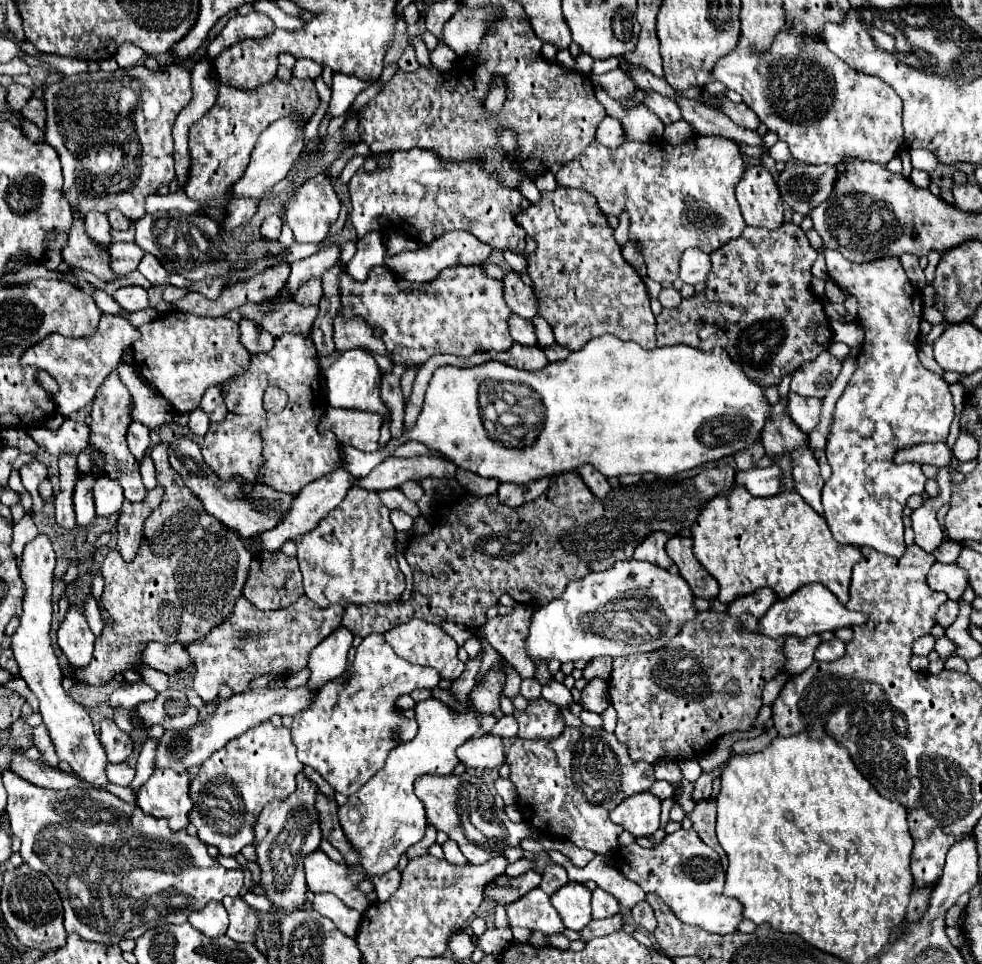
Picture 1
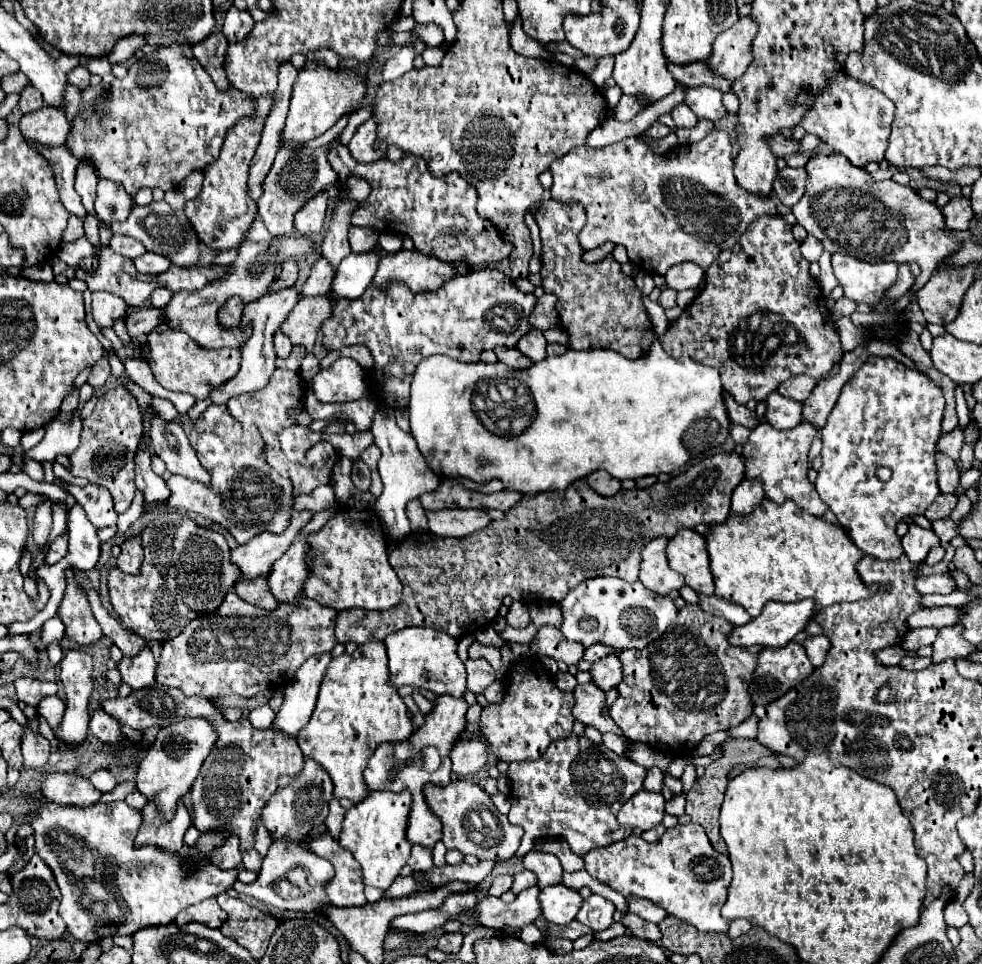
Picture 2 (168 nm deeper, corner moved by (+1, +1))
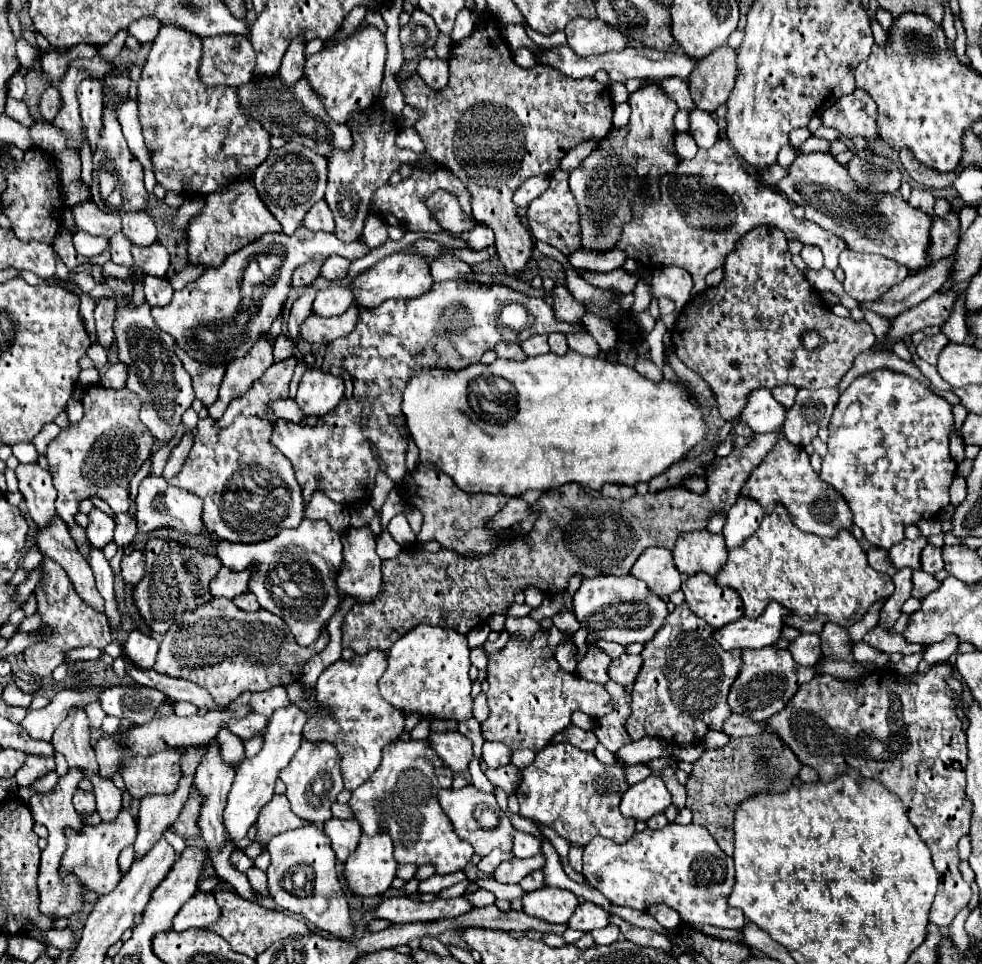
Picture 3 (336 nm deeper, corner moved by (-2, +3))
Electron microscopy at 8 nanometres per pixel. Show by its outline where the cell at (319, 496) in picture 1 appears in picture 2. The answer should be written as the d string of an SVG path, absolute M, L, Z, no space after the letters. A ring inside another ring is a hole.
M299 511L293 515L293 521L283 535L273 537L271 533L261 533L257 537L253 537L253 541L249 541L249 545L239 545L237 549L233 549L229 561L239 569L237 581L267 575L273 561L281 553L285 553L285 549L293 543L293 537L297 537L297 529L301 529L301 525L305 525L305 521L309 521L309 517L311 517L311 513Z

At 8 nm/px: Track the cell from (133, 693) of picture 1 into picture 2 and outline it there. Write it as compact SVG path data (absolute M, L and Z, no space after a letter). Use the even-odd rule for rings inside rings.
M141 649L135 657L123 657L117 663L123 683L127 683L131 689L143 689L145 685L153 685L155 667L157 663L153 659L151 649Z

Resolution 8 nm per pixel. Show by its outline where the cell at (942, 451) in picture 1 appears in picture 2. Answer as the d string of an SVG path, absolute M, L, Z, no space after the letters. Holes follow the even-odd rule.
M957 425L951 433L947 433L947 435L943 435L939 439L939 451L945 453L945 455L949 455L955 461L958 470L961 465L959 452L961 451L961 447L963 447L963 443L965 443L965 435L963 435L961 425Z

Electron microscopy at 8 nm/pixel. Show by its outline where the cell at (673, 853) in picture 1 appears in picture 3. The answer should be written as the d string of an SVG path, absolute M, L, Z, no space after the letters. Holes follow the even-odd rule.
M668 823L660 831L652 831L652 829L646 829L642 833L636 831L636 835L628 839L628 843L612 843L610 839L596 837L584 847L584 871L582 873L588 879L588 883L594 889L598 889L606 899L610 899L614 905L646 911L650 905L664 903L676 909L682 921L692 923L692 925L716 925L716 927L736 929L736 927L744 927L746 923L744 913L738 909L730 909L726 903L728 895L732 893L732 885L734 885L732 857L724 855L724 851L712 839L708 829L696 823L690 823L690 825Z

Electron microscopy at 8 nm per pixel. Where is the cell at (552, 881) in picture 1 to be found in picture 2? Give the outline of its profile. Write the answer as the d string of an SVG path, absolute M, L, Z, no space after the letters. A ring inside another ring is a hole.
M529 851L525 857L523 857L523 865L525 869L533 871L539 879L539 887L549 887L549 885L557 885L561 883L561 875L563 875L563 869L561 869L561 863L555 855L551 853L543 853L543 851Z

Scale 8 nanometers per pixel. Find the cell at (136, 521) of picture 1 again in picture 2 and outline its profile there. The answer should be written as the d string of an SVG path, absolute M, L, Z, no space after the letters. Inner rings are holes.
M135 535L135 537L127 539L127 541L123 541L123 545L121 545L121 555L117 557L117 567L119 567L123 573L137 575L141 563L143 563L141 537Z

